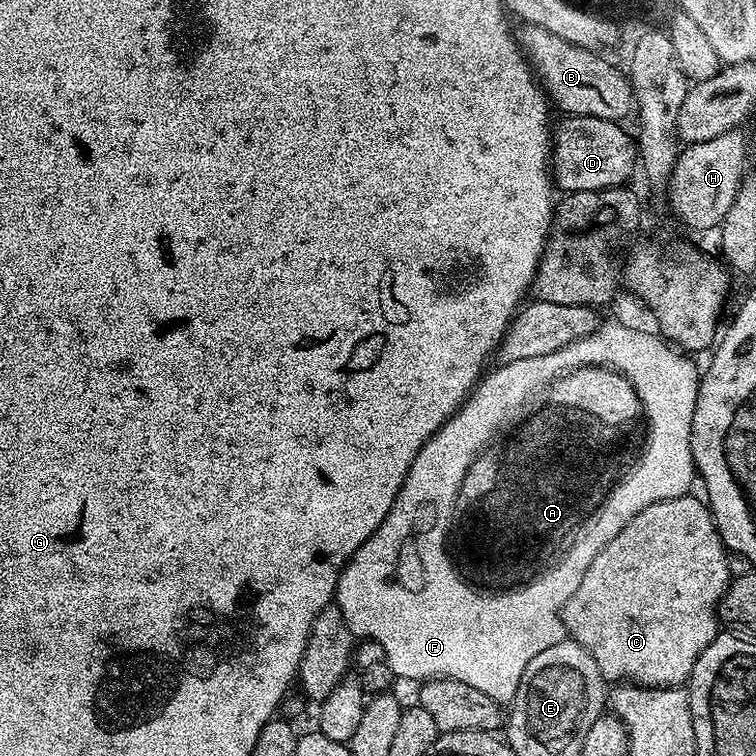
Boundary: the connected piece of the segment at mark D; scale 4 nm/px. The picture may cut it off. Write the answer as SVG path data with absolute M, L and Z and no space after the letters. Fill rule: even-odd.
M565 115L563 119L557 128L555 125L550 149L550 171L555 187L567 194L627 185L632 171L638 168L638 144L633 137L632 140L628 137L625 125L589 116Z

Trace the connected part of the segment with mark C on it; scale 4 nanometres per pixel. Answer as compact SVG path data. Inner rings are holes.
M689 494L682 498L670 498L666 502L654 502L654 506L646 506L646 510L637 514L611 542L606 542L606 550L602 550L602 554L598 554L598 558L590 562L590 570L582 574L582 583L579 584L578 590L574 590L574 594L570 594L564 607L562 619L565 633L576 640L578 646L585 648L590 658L594 658L594 662L598 662L598 670L604 675L605 681L631 682L642 684L645 688L674 688L683 685L694 670L694 662L698 662L702 650L706 650L706 646L710 646L710 642L718 634L720 599L730 583L728 559L730 553L724 547L724 541L712 521L712 510L705 501Z

